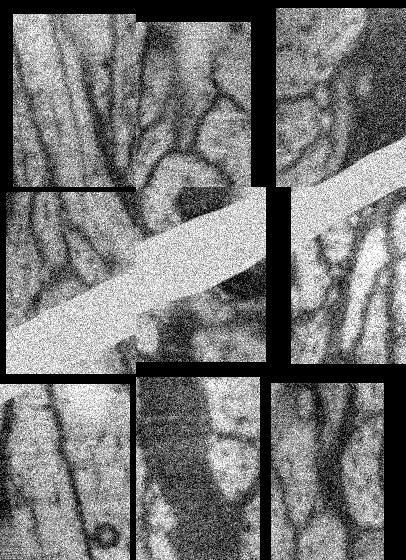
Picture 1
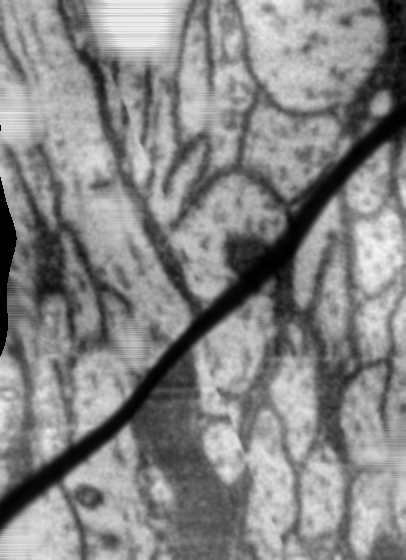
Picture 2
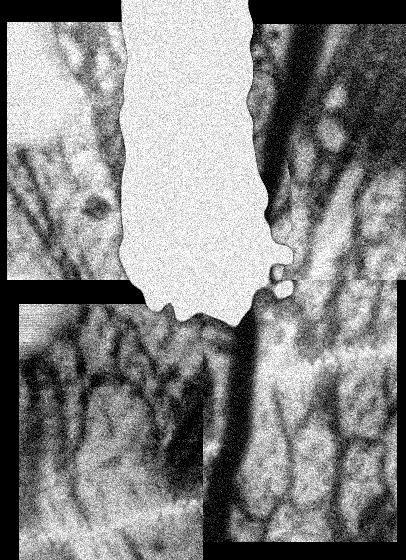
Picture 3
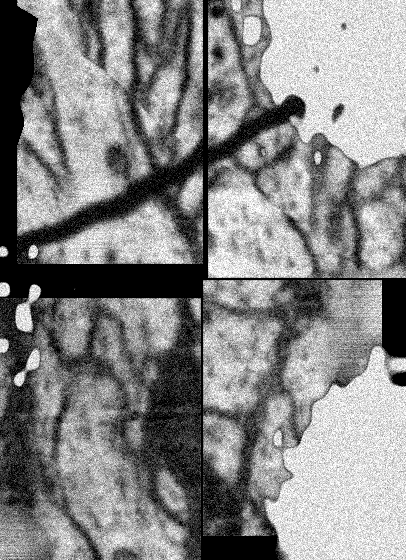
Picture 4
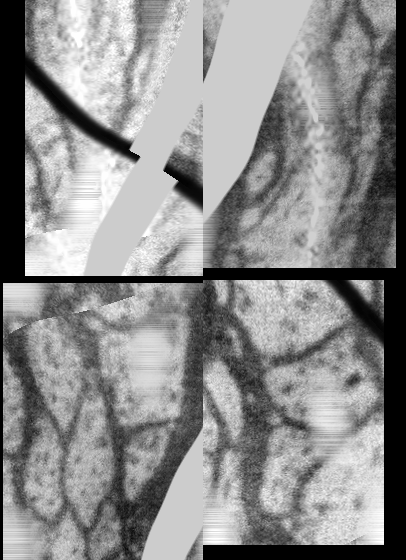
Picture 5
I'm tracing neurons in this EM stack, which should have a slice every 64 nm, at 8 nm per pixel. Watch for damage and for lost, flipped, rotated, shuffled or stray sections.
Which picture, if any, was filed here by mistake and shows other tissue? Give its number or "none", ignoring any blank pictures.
none

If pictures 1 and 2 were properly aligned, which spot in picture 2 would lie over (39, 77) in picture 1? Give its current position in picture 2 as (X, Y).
(50, 103)

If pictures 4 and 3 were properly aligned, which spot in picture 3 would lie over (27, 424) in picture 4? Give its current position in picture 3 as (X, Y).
(47, 455)

